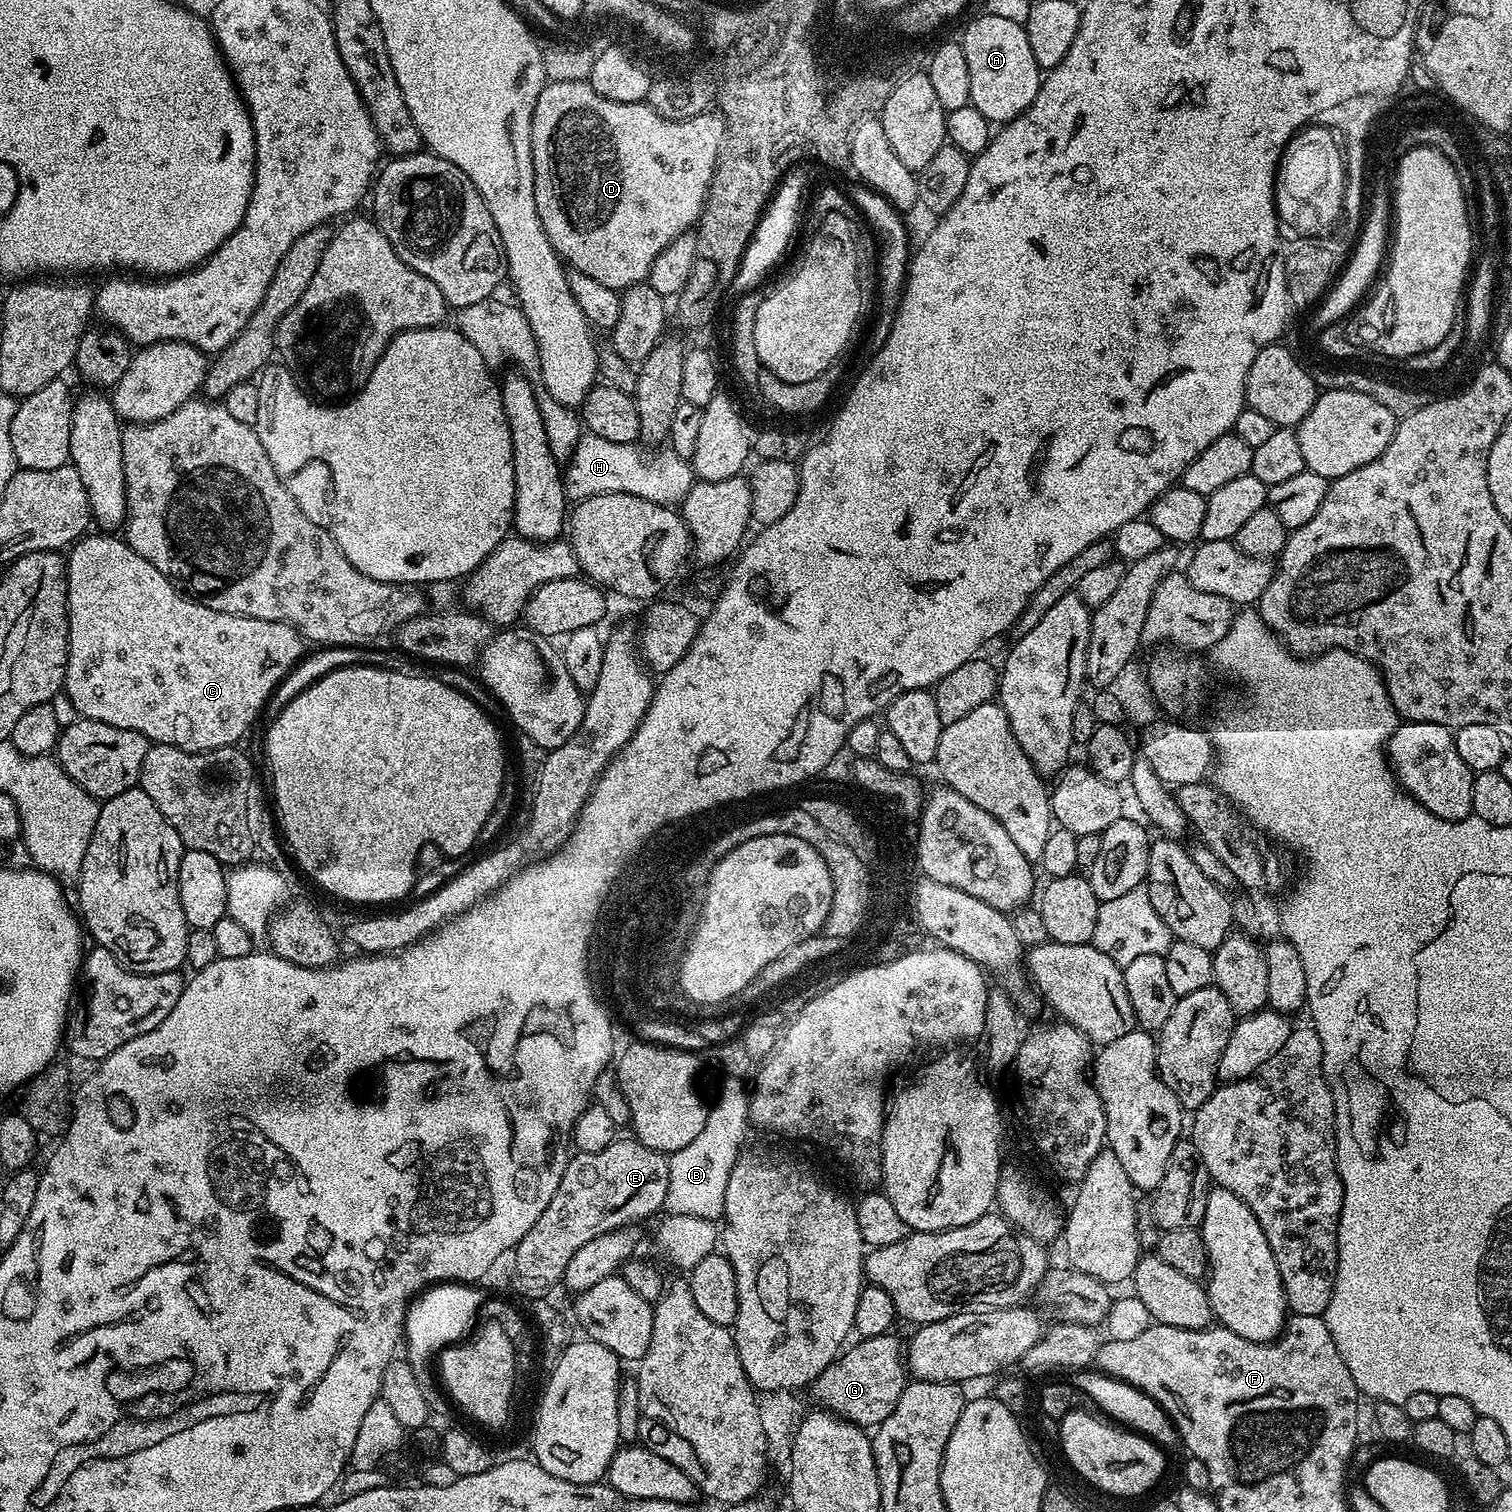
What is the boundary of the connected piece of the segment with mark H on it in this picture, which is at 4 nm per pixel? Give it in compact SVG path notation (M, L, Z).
M591 434L581 435L572 459L563 473L564 490L573 501L579 502L598 494L626 493L646 498L656 504L672 506L681 503L694 483L694 473L689 461L662 448L656 457L642 452L637 445L606 442Z

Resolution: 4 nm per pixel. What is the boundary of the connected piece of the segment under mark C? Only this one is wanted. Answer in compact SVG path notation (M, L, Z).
M93 534L85 535L83 538L71 545L70 551L66 556L66 563L68 566L68 669L64 675L63 691L68 692L68 700L77 708L81 717L97 720L98 722L106 722L110 726L118 726L122 730L134 730L138 734L142 734L152 744L169 744L178 750L186 750L187 752L209 752L215 748L231 748L248 732L248 727L259 718L260 712L265 711L268 697L271 696L272 691L278 686L278 682L282 682L282 678L290 671L293 666L300 661L306 652L306 641L299 631L291 624L285 624L283 620L263 620L262 618L250 618L249 616L239 616L238 614L226 614L218 610L210 610L210 606L201 604L199 600L185 594L177 585L173 584L168 579L166 574L162 574L162 570L158 570L158 566L154 566L150 562L146 562L146 558L142 558L142 554L138 554L128 545L127 539L116 537L116 534L96 534L100 536L92 536Z

